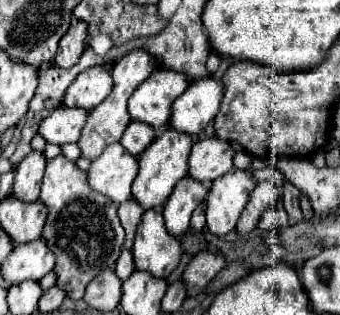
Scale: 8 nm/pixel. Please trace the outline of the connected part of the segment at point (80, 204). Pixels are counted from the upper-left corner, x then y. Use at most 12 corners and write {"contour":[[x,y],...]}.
{"contour":[[64,155],[48,161],[42,237],[80,299],[124,245],[116,207]]}

